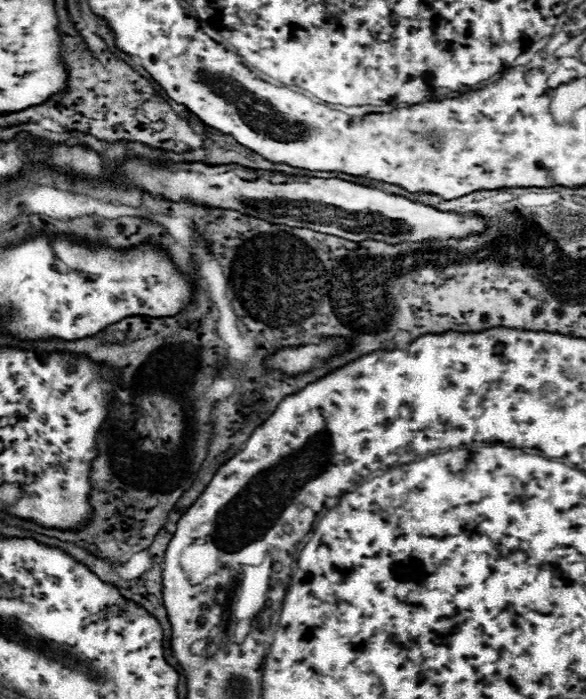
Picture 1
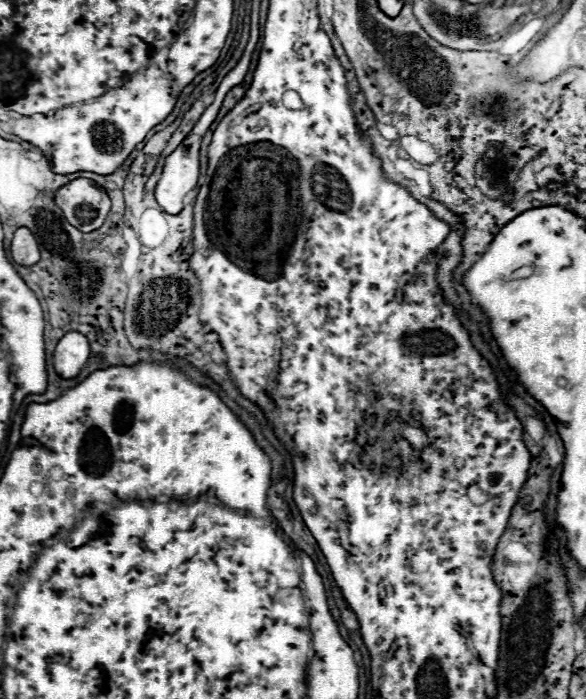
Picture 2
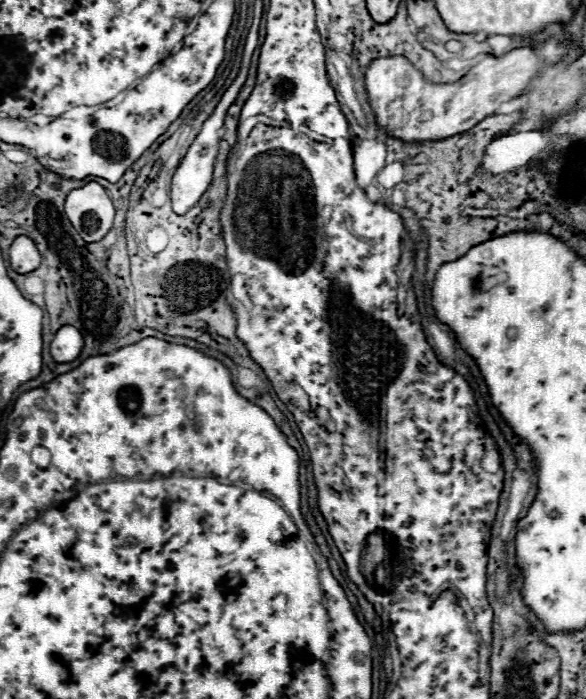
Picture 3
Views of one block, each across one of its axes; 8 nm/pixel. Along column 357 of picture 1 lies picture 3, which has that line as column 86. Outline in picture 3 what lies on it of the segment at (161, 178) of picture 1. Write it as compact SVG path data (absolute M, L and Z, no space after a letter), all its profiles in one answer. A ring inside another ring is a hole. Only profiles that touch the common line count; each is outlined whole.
M88 182L66 196L66 216L86 242L102 240L114 222L114 204L104 188Z

